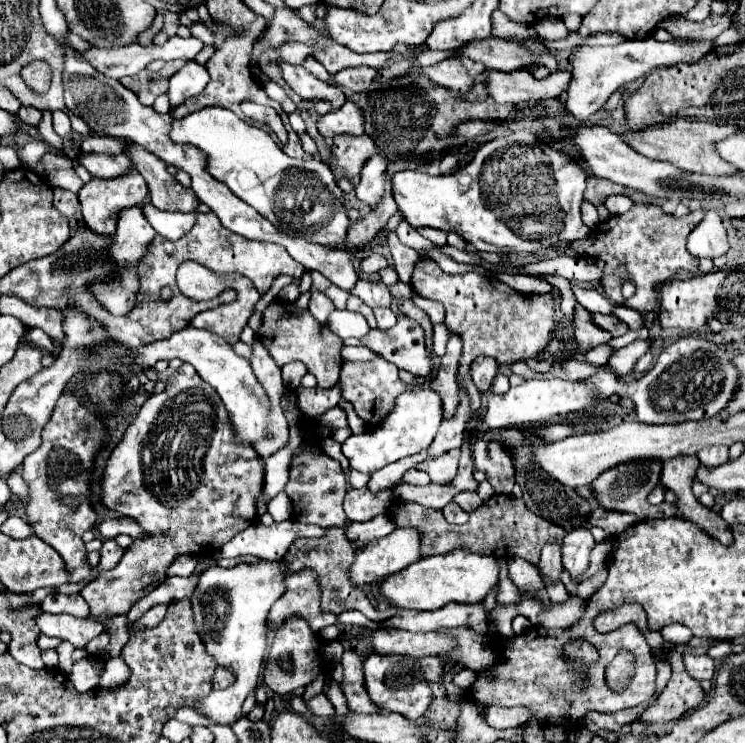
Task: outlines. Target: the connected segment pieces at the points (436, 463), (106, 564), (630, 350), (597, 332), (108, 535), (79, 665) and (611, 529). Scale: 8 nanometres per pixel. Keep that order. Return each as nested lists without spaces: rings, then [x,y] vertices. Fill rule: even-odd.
[[[451,449],[449,453],[445,453],[443,457],[439,459],[431,459],[431,461],[425,461],[421,465],[417,465],[417,469],[423,469],[429,473],[431,481],[437,483],[437,485],[447,485],[455,479],[457,475],[457,463],[459,463],[459,449]]]
[[[105,541],[99,553],[101,553],[101,561],[99,561],[97,567],[91,569],[89,579],[93,579],[93,575],[99,575],[101,571],[109,571],[109,569],[117,567],[117,563],[121,561],[121,557],[123,557],[125,551],[123,551],[115,541]]]
[[[633,341],[623,349],[613,349],[607,365],[613,367],[619,377],[625,377],[625,375],[629,375],[633,371],[639,357],[643,353],[647,353],[647,351],[649,351],[649,341]]]
[[[575,305],[575,341],[583,351],[589,347],[597,347],[601,343],[607,343],[611,335],[607,331],[601,331],[591,319],[591,313],[583,309],[581,305]]]
[[[107,517],[105,521],[101,521],[97,525],[97,531],[105,539],[115,539],[121,533],[125,533],[133,539],[141,539],[145,535],[143,529],[137,525],[137,521],[131,517]]]
[[[85,657],[73,665],[73,669],[67,677],[73,683],[73,687],[83,693],[83,691],[91,691],[93,687],[97,687],[101,671],[103,671],[101,661],[93,659],[93,657]]]
[[[595,507],[593,515],[589,515],[589,525],[597,525],[601,527],[607,537],[615,537],[617,533],[625,531],[627,527],[631,527],[637,519],[633,515],[623,515],[617,511],[607,511],[603,507]]]

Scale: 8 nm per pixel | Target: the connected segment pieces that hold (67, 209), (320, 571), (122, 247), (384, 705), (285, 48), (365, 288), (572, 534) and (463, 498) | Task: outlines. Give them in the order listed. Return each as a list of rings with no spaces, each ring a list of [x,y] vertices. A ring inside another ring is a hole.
[[[54,188],[53,205],[57,211],[61,211],[65,217],[69,217],[69,221],[79,217],[79,201],[77,201],[77,195],[71,191]]]
[[[327,527],[323,537],[299,537],[293,541],[289,553],[283,557],[283,565],[285,565],[285,575],[293,575],[297,571],[303,569],[311,569],[317,573],[319,579],[319,591],[321,591],[321,609],[329,611],[329,613],[343,613],[349,609],[359,609],[363,615],[381,615],[381,611],[377,611],[369,599],[365,597],[365,593],[359,587],[353,587],[347,579],[347,569],[353,563],[353,547],[345,537],[345,531],[341,527]]]
[[[143,205],[131,207],[121,211],[117,221],[115,239],[111,245],[111,257],[117,263],[119,269],[127,269],[131,265],[137,265],[139,259],[147,253],[147,245],[153,239],[155,229],[149,225]]]
[[[371,653],[367,657],[367,661],[363,663],[363,673],[365,673],[367,693],[369,693],[371,701],[381,711],[395,711],[395,713],[401,713],[409,721],[417,721],[431,703],[431,697],[433,697],[431,687],[419,675],[415,659],[401,657],[401,655],[377,655],[377,653]]]
[[[283,43],[279,47],[279,55],[281,55],[281,61],[291,63],[291,65],[299,65],[305,61],[305,57],[313,55],[313,47],[303,45],[303,43]]]
[[[359,281],[353,289],[353,295],[357,295],[361,301],[365,301],[369,307],[389,307],[391,305],[391,293],[383,283],[371,283],[371,281]]]
[[[577,527],[569,531],[563,539],[561,553],[563,553],[563,567],[571,573],[571,577],[577,577],[583,573],[589,565],[589,553],[595,547],[595,539],[589,533],[589,529]]]
[[[463,491],[463,493],[455,495],[453,501],[455,501],[459,507],[463,507],[463,511],[467,511],[467,513],[473,511],[473,509],[477,509],[477,507],[483,503],[483,499],[481,499],[477,493],[471,493],[471,491]]]

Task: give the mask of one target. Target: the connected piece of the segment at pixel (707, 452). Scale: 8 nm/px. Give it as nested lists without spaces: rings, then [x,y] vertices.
[[[713,445],[713,447],[703,447],[697,453],[701,465],[705,467],[717,467],[729,459],[729,449],[725,445]]]

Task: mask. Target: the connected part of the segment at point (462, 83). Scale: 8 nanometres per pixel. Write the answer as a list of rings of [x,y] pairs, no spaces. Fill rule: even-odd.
[[[445,59],[437,65],[425,67],[423,73],[433,83],[437,83],[437,85],[453,91],[453,93],[465,93],[473,85],[473,79],[467,75],[467,71],[459,59]]]

